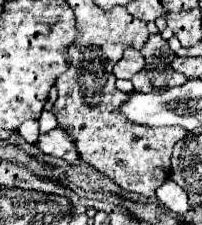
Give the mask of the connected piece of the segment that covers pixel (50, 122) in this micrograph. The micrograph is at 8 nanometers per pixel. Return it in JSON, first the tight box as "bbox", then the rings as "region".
{"bbox":[39,111,57,133],"region":[[[43,111],[41,117],[39,117],[39,133],[49,133],[55,127],[57,127],[55,115],[51,111]]]}

